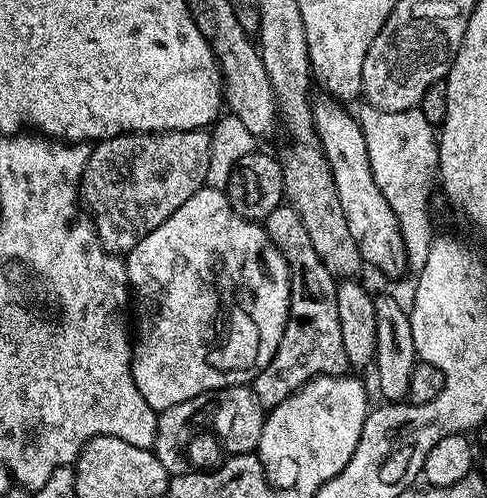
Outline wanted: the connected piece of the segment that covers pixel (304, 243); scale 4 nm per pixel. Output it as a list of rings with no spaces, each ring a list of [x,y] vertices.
[[[280,205],[264,219],[264,225],[268,236],[274,241],[276,248],[290,266],[290,315],[286,321],[284,336],[280,336],[280,344],[272,360],[268,360],[266,367],[254,377],[252,383],[254,399],[263,408],[273,408],[284,400],[288,400],[288,396],[292,396],[313,378],[319,378],[322,374],[345,375],[350,361],[348,356],[344,356],[344,339],[340,337],[340,312],[336,312],[338,282],[334,275],[328,272],[320,256],[316,256],[316,248],[312,245],[312,239],[304,228],[304,220],[300,220],[300,212],[296,212],[296,208],[292,205]]]

